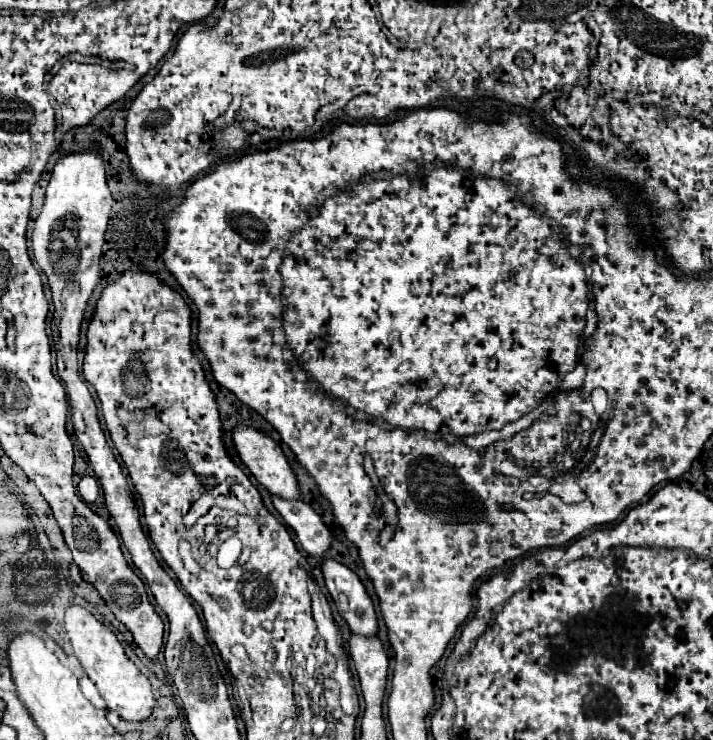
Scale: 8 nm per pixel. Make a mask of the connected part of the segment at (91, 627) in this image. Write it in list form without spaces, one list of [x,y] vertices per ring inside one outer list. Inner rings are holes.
[[[79,605],[67,607],[65,629],[67,629],[69,641],[73,645],[75,657],[79,659],[79,663],[85,669],[85,673],[89,675],[89,679],[95,683],[99,695],[105,699],[107,709],[117,711],[119,717],[125,721],[145,721],[147,715],[151,715],[153,705],[155,705],[155,699],[151,693],[151,683],[129,661],[117,635],[109,627],[105,627],[101,621],[97,621],[87,609],[83,609]]]

